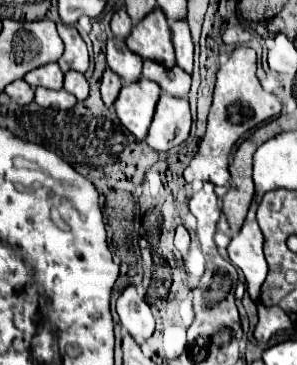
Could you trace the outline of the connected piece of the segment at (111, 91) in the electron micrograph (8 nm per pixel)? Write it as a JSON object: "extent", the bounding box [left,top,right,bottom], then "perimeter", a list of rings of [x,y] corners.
{"extent":[101,67,123,107],"perimeter":[[[107,67],[105,73],[103,73],[103,79],[101,79],[101,97],[103,97],[107,107],[113,105],[113,101],[117,99],[121,87],[123,87],[123,81],[119,79],[119,75]]]}

